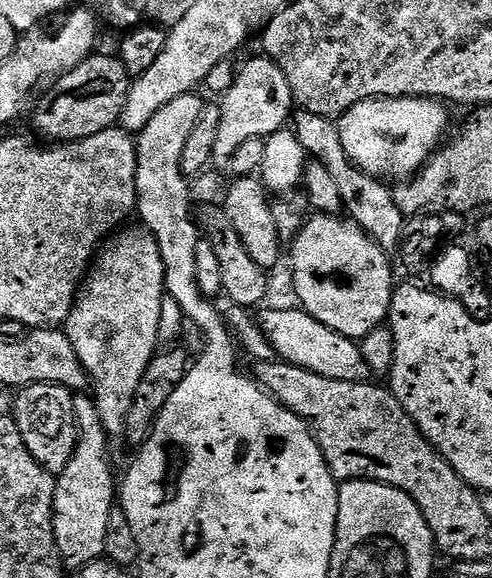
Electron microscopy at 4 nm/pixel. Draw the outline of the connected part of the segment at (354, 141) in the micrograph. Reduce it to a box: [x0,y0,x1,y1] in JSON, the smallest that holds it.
[338,97,447,179]

